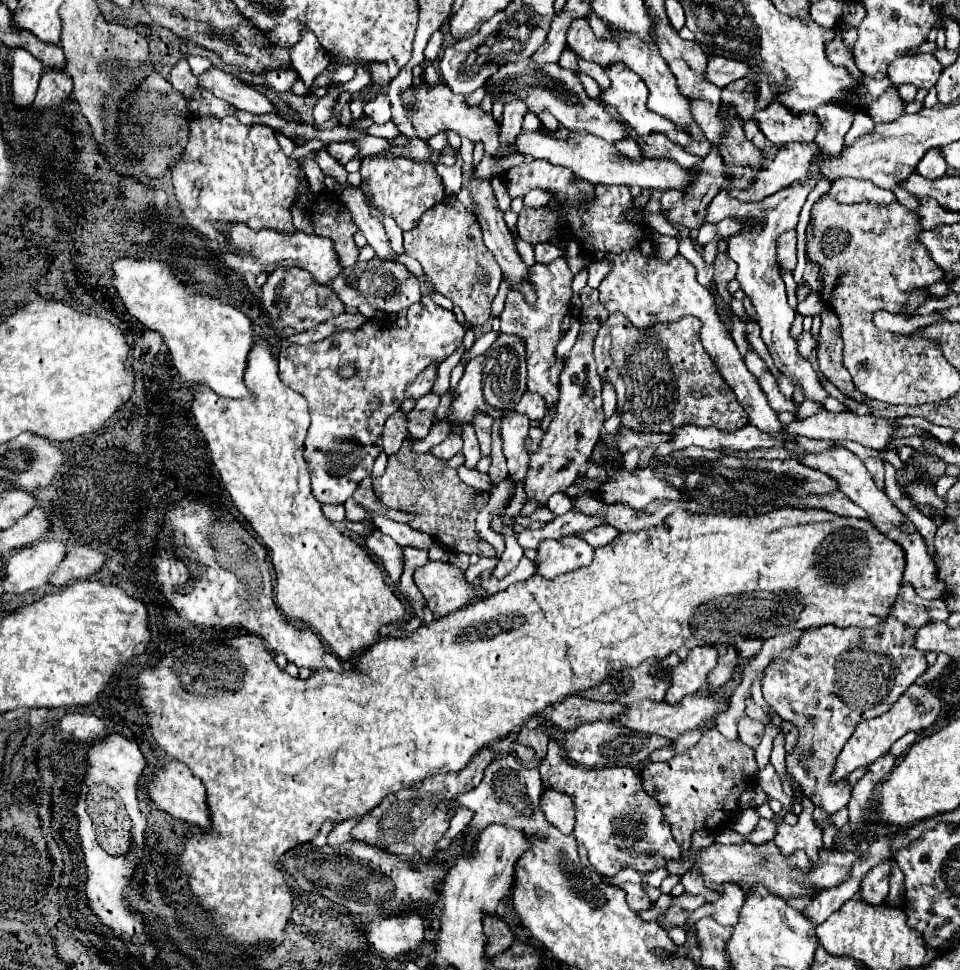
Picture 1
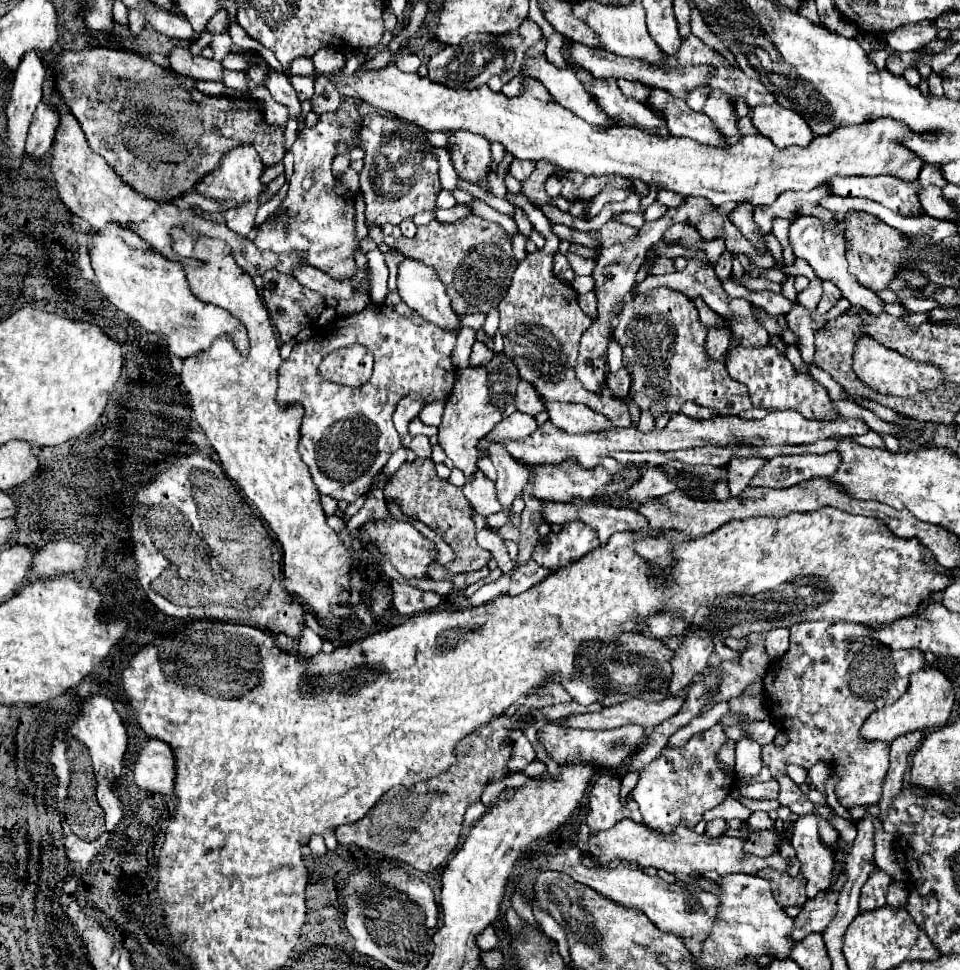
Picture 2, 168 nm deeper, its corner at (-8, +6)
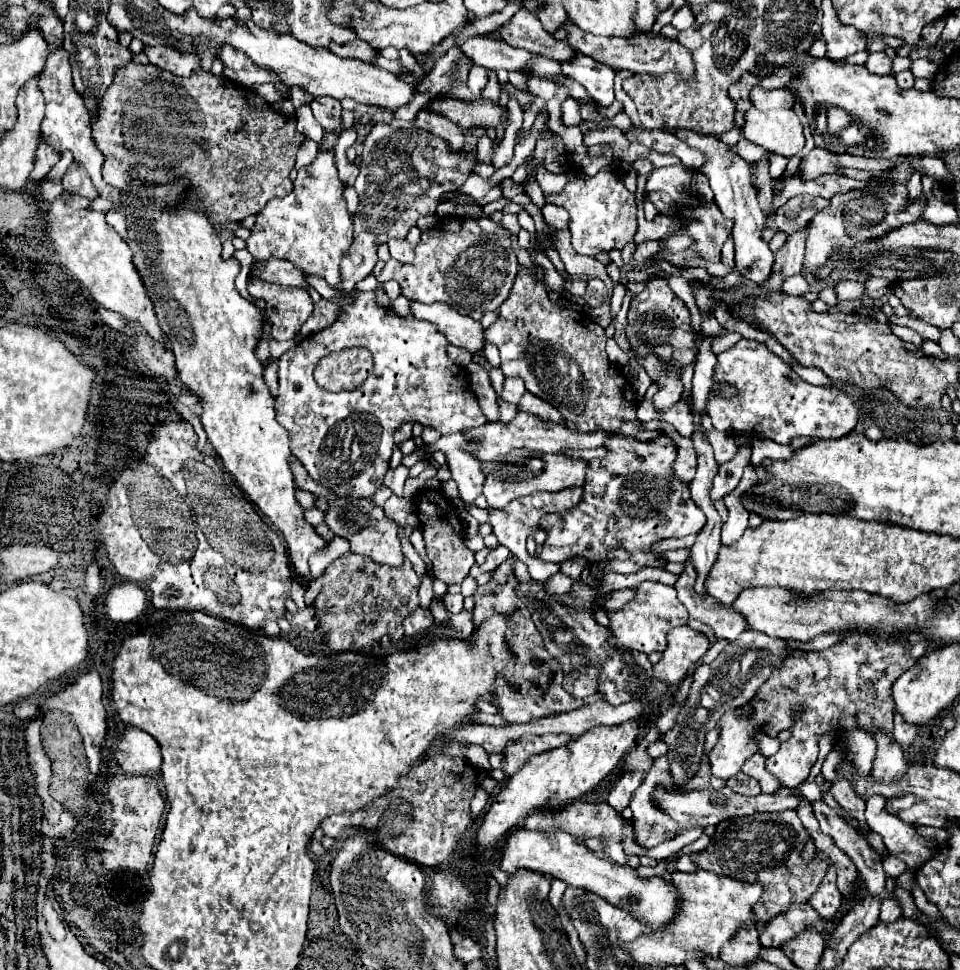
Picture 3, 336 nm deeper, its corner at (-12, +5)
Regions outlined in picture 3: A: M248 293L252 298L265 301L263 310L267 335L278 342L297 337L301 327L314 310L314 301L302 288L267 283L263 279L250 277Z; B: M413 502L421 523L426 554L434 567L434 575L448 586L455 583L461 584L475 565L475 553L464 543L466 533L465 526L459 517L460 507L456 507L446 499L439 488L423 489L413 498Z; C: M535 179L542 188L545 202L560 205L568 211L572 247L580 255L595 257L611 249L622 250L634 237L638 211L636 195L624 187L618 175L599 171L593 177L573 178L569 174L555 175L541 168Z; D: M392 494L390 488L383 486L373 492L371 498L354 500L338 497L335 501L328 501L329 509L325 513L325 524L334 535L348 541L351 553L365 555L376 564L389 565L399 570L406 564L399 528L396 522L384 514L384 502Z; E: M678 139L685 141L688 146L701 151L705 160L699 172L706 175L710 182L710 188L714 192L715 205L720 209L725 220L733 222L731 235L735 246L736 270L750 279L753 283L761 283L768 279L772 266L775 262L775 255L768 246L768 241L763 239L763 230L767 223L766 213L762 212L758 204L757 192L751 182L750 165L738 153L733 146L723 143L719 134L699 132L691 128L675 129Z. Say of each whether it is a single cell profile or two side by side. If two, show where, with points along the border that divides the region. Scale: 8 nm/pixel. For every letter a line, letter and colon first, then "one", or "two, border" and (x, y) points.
A: one
B: one
C: two, border (572, 177), (559, 193), (547, 194), (545, 196)
D: one
E: one

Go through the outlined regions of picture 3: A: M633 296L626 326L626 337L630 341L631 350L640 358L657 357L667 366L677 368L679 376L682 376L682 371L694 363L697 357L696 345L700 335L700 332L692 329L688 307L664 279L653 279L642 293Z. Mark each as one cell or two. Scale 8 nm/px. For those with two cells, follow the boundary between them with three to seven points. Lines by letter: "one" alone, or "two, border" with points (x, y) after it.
A: one

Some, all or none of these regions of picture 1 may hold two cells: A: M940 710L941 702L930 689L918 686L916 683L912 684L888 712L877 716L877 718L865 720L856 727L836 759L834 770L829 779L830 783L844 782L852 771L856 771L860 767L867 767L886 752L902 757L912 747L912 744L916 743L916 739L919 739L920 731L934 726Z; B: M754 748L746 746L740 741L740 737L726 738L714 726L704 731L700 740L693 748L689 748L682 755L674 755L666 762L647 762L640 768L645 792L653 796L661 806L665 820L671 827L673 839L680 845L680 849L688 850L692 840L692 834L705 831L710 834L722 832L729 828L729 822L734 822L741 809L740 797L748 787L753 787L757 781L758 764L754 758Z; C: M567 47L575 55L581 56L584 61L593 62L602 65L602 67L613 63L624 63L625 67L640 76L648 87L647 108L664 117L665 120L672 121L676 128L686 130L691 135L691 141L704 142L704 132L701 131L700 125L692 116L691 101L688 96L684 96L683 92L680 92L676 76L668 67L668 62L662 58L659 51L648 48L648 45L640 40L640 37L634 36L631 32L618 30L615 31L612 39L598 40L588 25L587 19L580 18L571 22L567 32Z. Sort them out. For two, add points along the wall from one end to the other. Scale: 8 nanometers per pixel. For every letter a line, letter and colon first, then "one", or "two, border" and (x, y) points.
A: two, border (918, 733), (913, 730), (908, 731), (889, 748), (889, 751)
B: one
C: one

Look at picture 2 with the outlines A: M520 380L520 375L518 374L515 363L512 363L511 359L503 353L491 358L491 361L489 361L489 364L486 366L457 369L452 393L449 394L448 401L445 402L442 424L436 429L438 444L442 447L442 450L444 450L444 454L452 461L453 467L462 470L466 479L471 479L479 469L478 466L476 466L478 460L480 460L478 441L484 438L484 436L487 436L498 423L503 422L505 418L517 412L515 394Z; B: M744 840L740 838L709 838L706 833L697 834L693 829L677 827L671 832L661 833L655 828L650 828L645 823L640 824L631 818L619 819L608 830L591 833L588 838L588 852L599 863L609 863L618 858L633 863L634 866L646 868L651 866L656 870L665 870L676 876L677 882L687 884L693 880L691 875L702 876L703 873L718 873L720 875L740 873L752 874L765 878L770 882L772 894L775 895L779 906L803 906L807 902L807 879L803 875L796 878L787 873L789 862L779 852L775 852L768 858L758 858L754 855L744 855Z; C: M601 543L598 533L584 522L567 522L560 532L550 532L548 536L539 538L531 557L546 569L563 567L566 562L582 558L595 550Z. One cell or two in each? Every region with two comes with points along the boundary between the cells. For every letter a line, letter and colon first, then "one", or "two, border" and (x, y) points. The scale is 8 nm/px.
A: one
B: two, border (786, 872), (767, 866), (755, 875)
C: one

